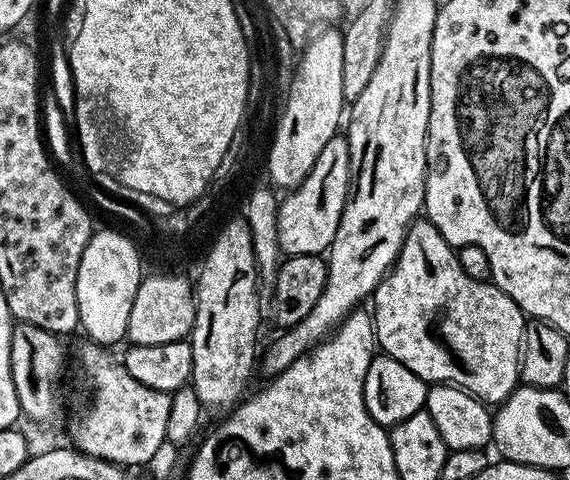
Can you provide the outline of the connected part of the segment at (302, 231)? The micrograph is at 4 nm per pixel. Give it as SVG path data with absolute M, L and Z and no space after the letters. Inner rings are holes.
M337 135L322 147L322 155L318 155L318 163L312 165L310 175L288 197L279 202L277 211L277 235L281 254L324 255L332 247L334 231L338 231L338 223L342 219L344 204L348 198L348 180L350 179L350 155L348 154L348 138Z

